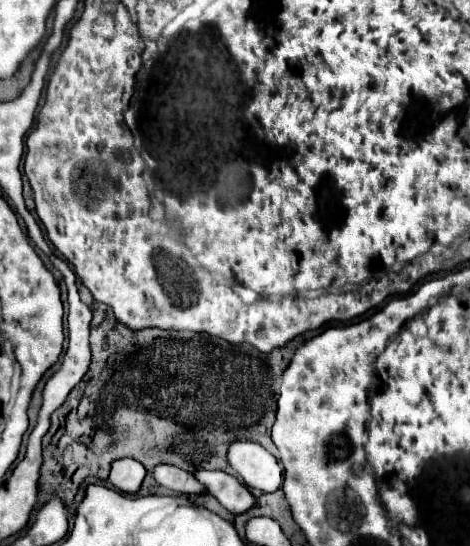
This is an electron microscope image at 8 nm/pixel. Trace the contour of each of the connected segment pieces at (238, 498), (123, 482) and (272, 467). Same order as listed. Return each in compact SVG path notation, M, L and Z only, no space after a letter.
M199 471L195 477L207 487L207 493L217 497L231 513L245 513L255 505L255 497L233 475L223 471Z
M117 459L111 467L109 481L123 493L137 493L143 479L145 479L145 467L135 459Z
M235 441L229 447L229 463L243 477L247 487L263 493L277 491L283 483L283 467L279 461L253 441Z

